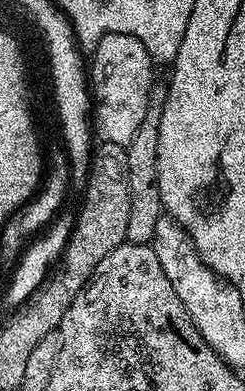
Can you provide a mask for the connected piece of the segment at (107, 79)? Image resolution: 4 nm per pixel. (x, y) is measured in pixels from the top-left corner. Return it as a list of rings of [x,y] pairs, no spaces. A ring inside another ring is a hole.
[[[106,34],[89,54],[89,89],[93,95],[93,134],[99,142],[118,146],[131,143],[145,120],[145,108],[149,108],[149,92],[157,84],[156,63],[151,54],[128,34]]]

